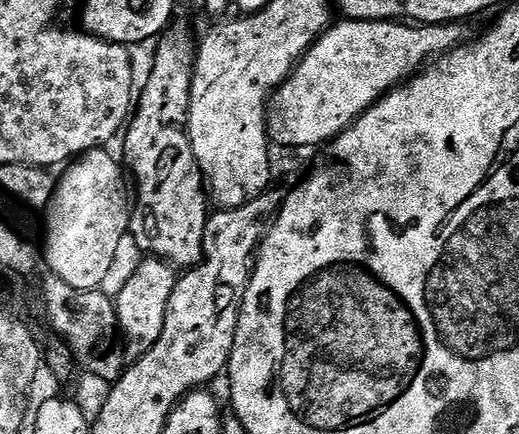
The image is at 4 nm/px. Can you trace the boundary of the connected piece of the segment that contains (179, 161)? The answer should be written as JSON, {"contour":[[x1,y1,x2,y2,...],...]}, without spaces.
{"contour":[[173,19,155,45,157,46,156,57,152,60,148,81,145,82,141,92,139,89,138,103,123,133,122,141,124,140,125,157,123,156,123,159,131,175,132,172,136,175,136,192,134,188,134,203,130,208,130,240,133,240,149,257,166,260,177,269,187,270,204,263,210,200,206,195,204,174,194,158,194,150,188,137,188,107,192,93,192,70,196,66,198,40,197,37,192,37,191,26,180,19]]}

